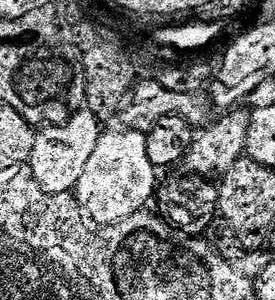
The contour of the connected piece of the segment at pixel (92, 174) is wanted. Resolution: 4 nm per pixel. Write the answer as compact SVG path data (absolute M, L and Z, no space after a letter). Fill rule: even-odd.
M127 129L128 131L105 130L100 136L98 145L94 145L94 153L90 153L90 161L86 161L86 169L82 169L82 177L74 189L76 200L84 208L84 214L96 227L114 227L126 217L145 210L148 202L153 202L158 191L158 169L150 161L146 153L148 136L143 131Z

